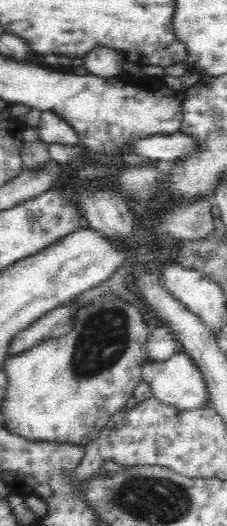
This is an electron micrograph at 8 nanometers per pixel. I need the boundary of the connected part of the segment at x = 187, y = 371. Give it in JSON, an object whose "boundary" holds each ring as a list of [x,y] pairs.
{"boundary":[[[178,352],[165,362],[149,361],[143,365],[142,381],[150,385],[152,396],[168,406],[181,411],[196,410],[196,408],[210,407],[208,385],[204,381],[202,372],[184,352]]]}

